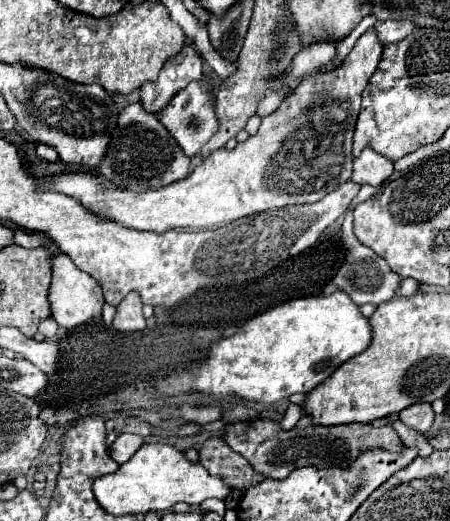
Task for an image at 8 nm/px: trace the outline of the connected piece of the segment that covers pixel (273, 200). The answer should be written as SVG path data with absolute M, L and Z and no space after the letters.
M369 28L357 40L353 50L345 58L345 62L335 72L327 72L327 76L319 76L319 80L307 80L307 84L299 84L299 88L295 88L295 92L291 92L291 96L271 116L263 118L259 132L255 136L249 136L245 142L239 142L233 150L227 148L215 150L199 166L195 166L195 170L181 182L157 190L149 188L145 192L133 192L133 190L119 188L113 182L107 182L103 176L95 172L61 172L41 182L37 190L41 192L53 190L53 192L69 194L71 198L79 200L99 220L115 222L123 228L149 230L155 234L163 234L175 228L205 230L205 228L225 226L237 218L259 214L265 210L317 202L327 194L327 190L335 190L339 184L351 180L351 164L353 164L351 138L353 138L353 130L361 106L361 92L365 90L371 74L377 70L377 64L381 60L381 50L383 46L379 44L375 30Z

